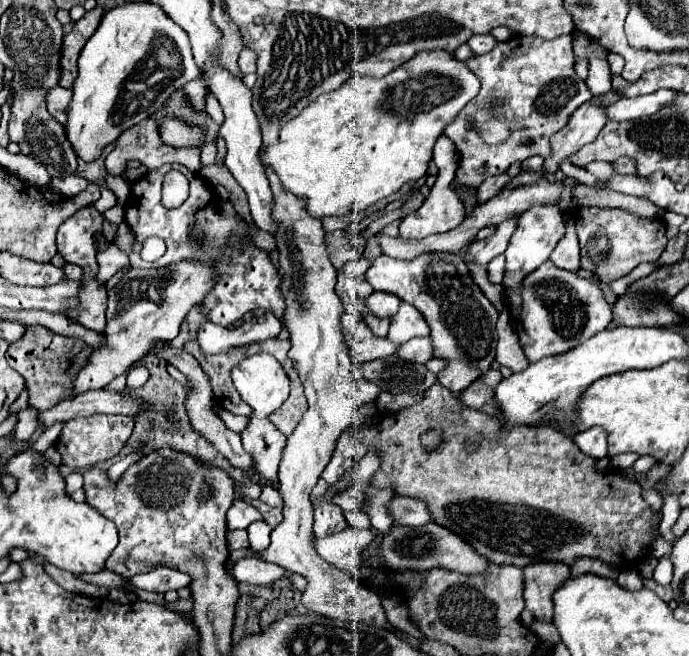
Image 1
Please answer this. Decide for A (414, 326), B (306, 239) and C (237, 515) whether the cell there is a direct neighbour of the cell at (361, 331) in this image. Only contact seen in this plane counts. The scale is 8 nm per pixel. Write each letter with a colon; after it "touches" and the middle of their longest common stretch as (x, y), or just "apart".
A: touches (392, 341)
B: touches (346, 340)
C: apart

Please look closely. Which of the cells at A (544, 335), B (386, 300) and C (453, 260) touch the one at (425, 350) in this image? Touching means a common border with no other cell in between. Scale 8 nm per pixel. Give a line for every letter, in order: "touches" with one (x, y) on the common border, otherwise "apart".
A: apart
B: apart
C: touches (431, 346)

